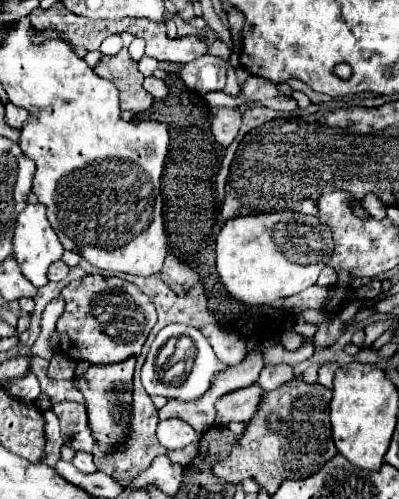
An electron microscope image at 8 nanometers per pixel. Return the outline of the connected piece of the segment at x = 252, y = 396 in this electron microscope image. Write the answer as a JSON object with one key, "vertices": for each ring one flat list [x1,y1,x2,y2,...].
{"vertices":[[256,384,224,394,216,402,216,424,226,426,230,422,248,422,256,414,260,400,262,388]]}

